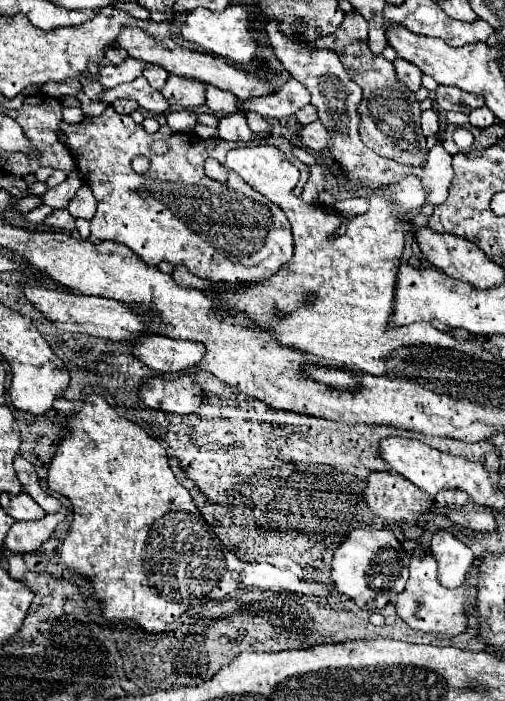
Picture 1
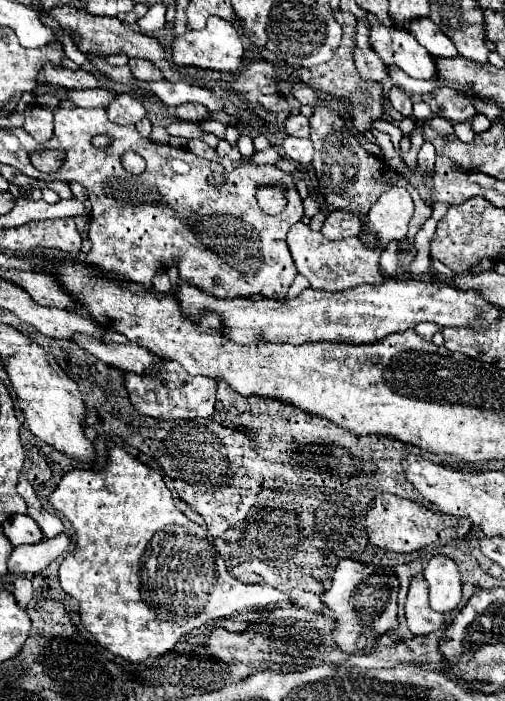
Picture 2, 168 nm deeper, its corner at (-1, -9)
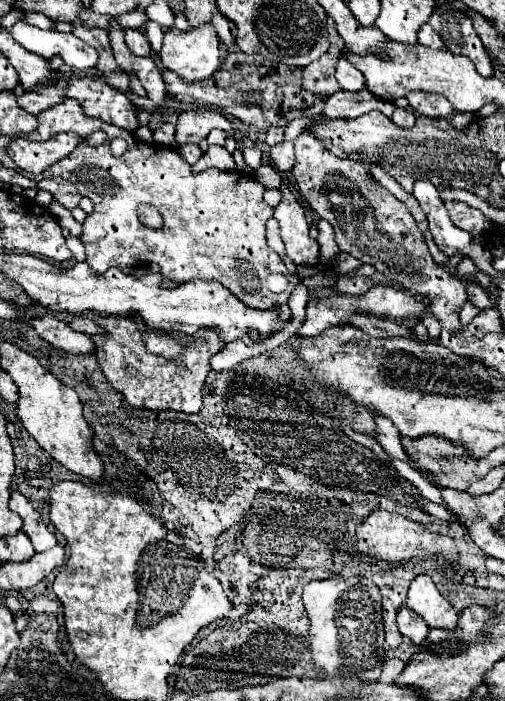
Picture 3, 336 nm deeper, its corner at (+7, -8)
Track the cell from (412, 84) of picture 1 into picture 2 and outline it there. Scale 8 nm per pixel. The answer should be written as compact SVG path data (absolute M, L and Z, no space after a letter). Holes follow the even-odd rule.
M393 87L391 93L389 93L389 99L391 99L391 105L393 105L403 117L415 119L415 115L413 115L413 103L411 103L411 99L409 99L407 93L403 93L399 87Z

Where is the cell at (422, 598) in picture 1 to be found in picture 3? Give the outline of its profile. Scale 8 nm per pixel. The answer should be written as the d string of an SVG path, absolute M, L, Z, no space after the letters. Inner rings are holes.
M401 606L401 610L397 612L397 626L399 632L413 640L415 644L421 644L429 634L429 626L425 624L425 620L407 606Z

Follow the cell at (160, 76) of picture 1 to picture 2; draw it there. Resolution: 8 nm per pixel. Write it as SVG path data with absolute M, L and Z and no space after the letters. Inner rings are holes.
M131 57L129 59L129 67L133 71L133 75L137 79L143 79L143 81L157 81L161 79L161 71L149 61L149 59L139 59L139 57Z

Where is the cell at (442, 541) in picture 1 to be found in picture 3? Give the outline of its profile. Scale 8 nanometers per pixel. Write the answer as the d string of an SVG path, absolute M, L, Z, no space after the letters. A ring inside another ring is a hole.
M419 574L411 582L407 606L423 616L429 628L453 628L459 618L453 604L437 590L435 582L427 574Z

